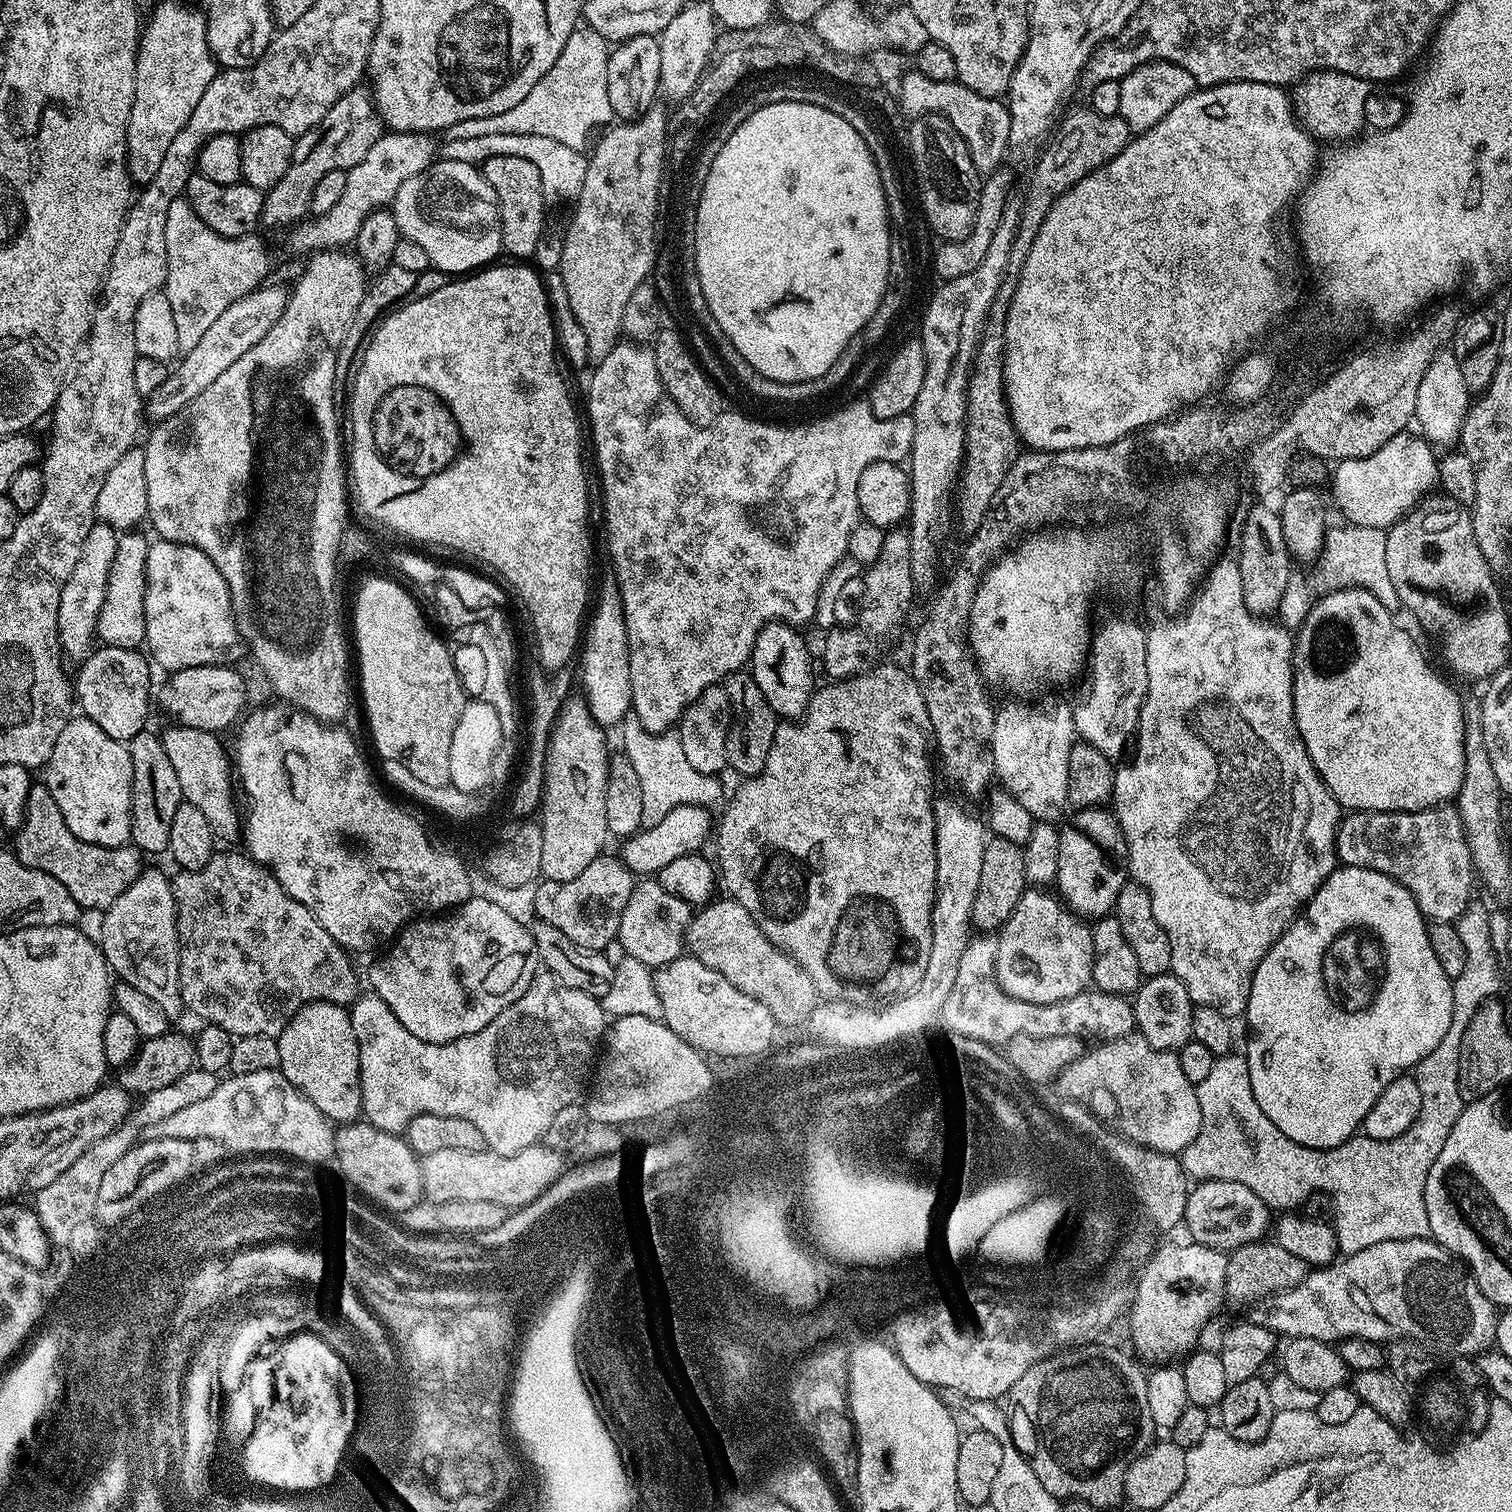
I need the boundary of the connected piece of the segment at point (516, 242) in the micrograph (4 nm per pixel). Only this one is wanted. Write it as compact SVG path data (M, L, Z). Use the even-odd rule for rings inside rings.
M490 157L482 165L486 182L494 190L496 204L500 208L501 249L512 258L532 258L538 250L538 242L546 235L544 228L544 205L542 177L533 162L525 158Z

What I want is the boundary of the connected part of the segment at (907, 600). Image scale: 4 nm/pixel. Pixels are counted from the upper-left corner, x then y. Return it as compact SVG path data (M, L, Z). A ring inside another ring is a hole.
M892 530L885 535L880 559L863 573L864 597L860 600L860 617L853 628L836 626L827 633L824 668L833 681L849 680L871 672L885 659L884 651L892 644L892 635L904 624L912 608L912 538L907 531Z

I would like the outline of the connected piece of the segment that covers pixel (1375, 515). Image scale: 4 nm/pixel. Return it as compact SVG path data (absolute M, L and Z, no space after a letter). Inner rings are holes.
M1405 430L1390 438L1381 449L1374 451L1366 458L1342 460L1336 468L1336 504L1349 525L1358 527L1376 527L1389 529L1399 522L1408 512L1412 511L1425 496L1437 487L1440 478L1440 461L1435 447L1420 434L1411 436L1411 431Z

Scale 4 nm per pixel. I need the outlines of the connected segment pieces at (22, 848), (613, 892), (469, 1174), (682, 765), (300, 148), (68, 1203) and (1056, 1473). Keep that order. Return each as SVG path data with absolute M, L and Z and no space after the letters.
M43 782L33 783L30 794L26 798L24 820L20 823L20 827L15 829L14 836L16 836L16 845L14 845L16 857L26 866L34 870L42 870L50 874L50 878L58 878L58 882L62 882L62 886L70 890L74 902L78 902L84 910L88 908L107 910L139 878L142 871L142 863L140 864L142 856L135 847L107 848L74 838L74 834L70 834L70 826L66 826L66 818L62 818L62 810L58 810L58 802L54 802L54 794L50 794L50 790Z
M601 854L594 858L594 862L578 874L578 878L570 878L566 882L544 880L537 883L536 897L532 900L536 920L554 926L554 930L562 930L562 934L566 934L566 938L578 947L595 952L604 952L607 944L616 940L622 910L626 910L626 902L630 902L630 894L637 881L619 855L608 855Z
M543 1142L526 1146L526 1150L518 1150L514 1154L498 1154L491 1150L437 1150L435 1154L426 1154L420 1160L422 1190L443 1204L485 1201L494 1202L505 1210L515 1210L534 1202L563 1175L566 1169L564 1160L565 1157L561 1153L548 1148Z
M635 718L625 719L622 724L623 728L623 755L628 757L628 760L634 766L634 770L637 771L638 782L642 782L642 818L645 825L656 825L660 819L666 817L666 814L669 814L675 807L682 806L683 804L712 806L712 803L719 798L719 779L716 776L698 774L698 770L694 770L694 766L690 766L690 762L686 762L686 754L682 754L679 735L648 732L640 724L640 721Z
M368 86L352 88L310 130L295 137L292 146L292 157L278 182L264 192L264 205L260 215L260 224L268 228L284 228L295 226L309 215L310 194L314 194L314 186L330 170L347 172L349 168L358 166L366 154L370 154L370 146L378 142L386 129L384 121L376 113L376 103L372 100L372 90Z
M193 1066L189 1072L182 1074L182 1078L170 1082L170 1086L162 1086L162 1090L143 1093L141 1100L144 1101L141 1104L139 1101L113 1132L106 1134L98 1142L94 1142L94 1146L90 1146L90 1150L82 1153L69 1168L62 1170L62 1174L58 1174L58 1178L54 1178L50 1186L39 1189L34 1196L36 1199L34 1211L49 1241L64 1241L72 1229L76 1228L76 1225L79 1225L88 1215L88 1209L92 1208L92 1202L95 1199L96 1185L100 1181L101 1172L104 1172L108 1163L116 1161L120 1152L127 1152L141 1133L150 1126L154 1126L154 1122L162 1122L162 1118L187 1113L188 1107L194 1102L199 1102L202 1098L210 1098L217 1083L217 1073L207 1072Z
M1084 1342L1079 1346L1069 1347L1072 1348L1069 1352L1060 1352L1057 1356L1050 1357L1049 1360L1040 1358L1037 1359L1036 1363L1027 1365L1022 1378L1018 1378L1018 1382L1010 1393L1010 1401L1012 1400L1010 1423L1012 1425L1012 1444L1027 1458L1030 1462L1030 1470L1034 1470L1034 1474L1038 1474L1038 1482L1042 1482L1042 1486L1046 1486L1046 1490L1050 1490L1050 1494L1054 1494L1056 1499L1061 1502L1081 1500L1082 1502L1090 1502L1090 1506L1094 1506L1098 1510L1104 1510L1104 1508L1116 1508L1119 1504L1125 1503L1124 1483L1126 1482L1126 1474L1133 1462L1152 1447L1157 1439L1158 1429L1154 1418L1150 1416L1150 1402L1146 1400L1148 1372L1145 1369L1140 1369L1141 1361L1135 1355L1132 1355L1133 1357L1127 1356L1126 1353L1119 1352L1116 1348L1107 1348L1106 1345L1100 1343Z

